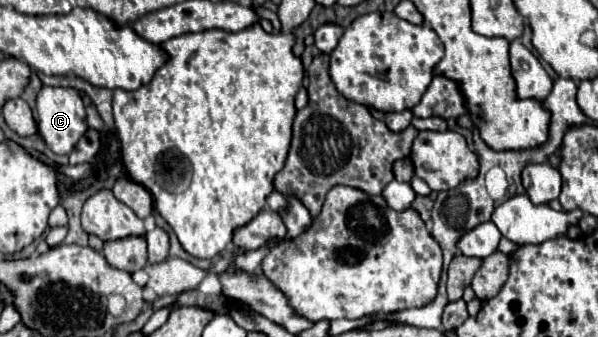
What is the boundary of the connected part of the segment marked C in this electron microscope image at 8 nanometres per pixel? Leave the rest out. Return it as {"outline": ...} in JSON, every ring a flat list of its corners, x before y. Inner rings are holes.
{"outline":[[43,86,41,92,37,94,37,114,39,114,39,134,55,154,69,154,79,142,79,138,87,132,85,106,81,102,79,92,73,88]]}

